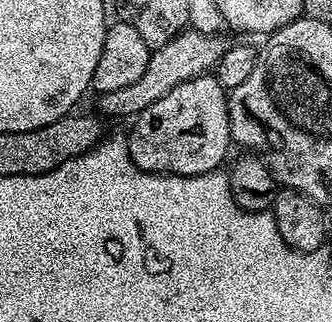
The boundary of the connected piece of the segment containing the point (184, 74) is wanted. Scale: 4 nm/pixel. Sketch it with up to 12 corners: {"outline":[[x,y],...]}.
{"outline":[[183,30],[150,54],[143,77],[100,92],[96,110],[141,115],[175,85],[212,72],[226,40]]}

